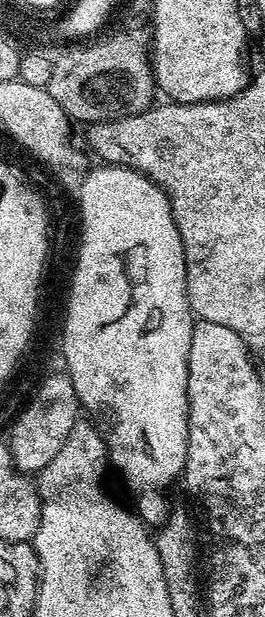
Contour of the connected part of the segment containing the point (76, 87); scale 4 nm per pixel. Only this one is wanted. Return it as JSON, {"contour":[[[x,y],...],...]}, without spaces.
{"contour":[[[132,18],[121,32],[112,28],[87,42],[65,47],[65,52],[52,61],[54,74],[50,74],[47,87],[50,98],[62,106],[69,121],[81,120],[84,126],[142,114],[158,96],[152,54],[145,51],[146,43],[147,32],[138,18]]]}

